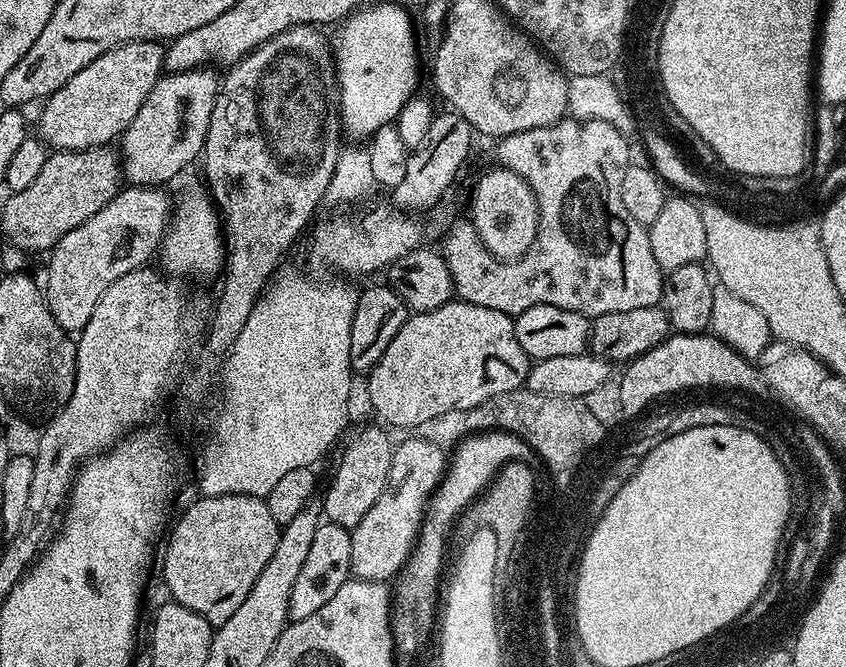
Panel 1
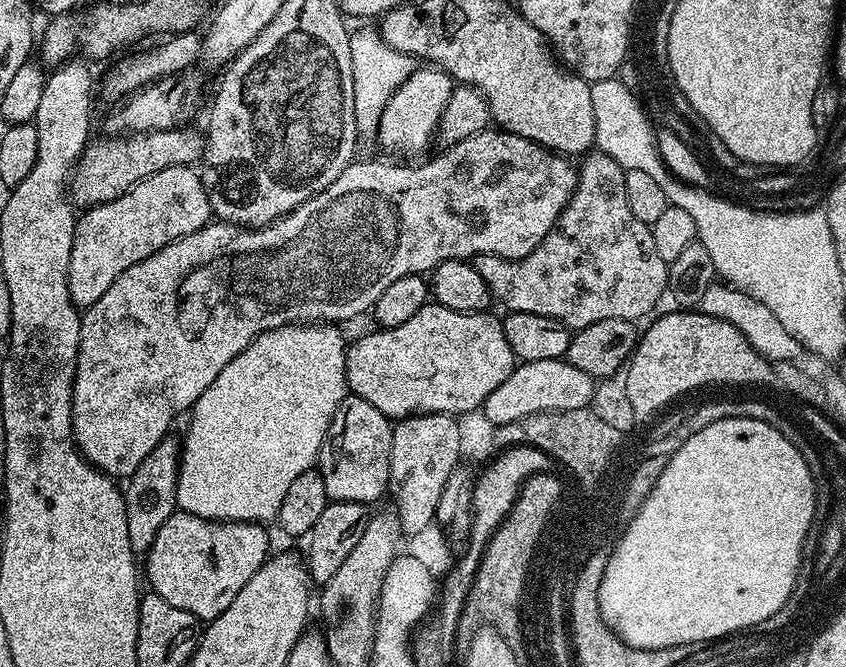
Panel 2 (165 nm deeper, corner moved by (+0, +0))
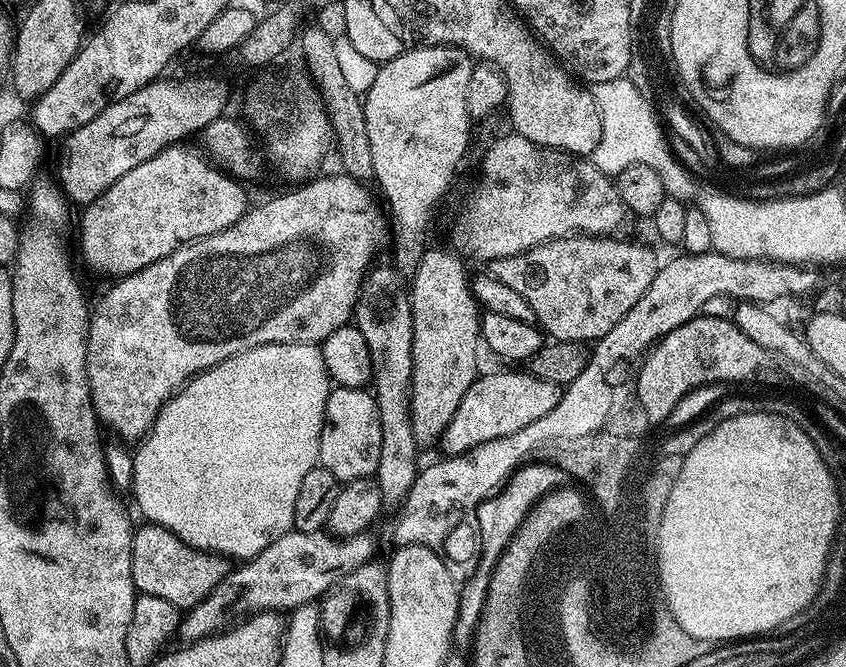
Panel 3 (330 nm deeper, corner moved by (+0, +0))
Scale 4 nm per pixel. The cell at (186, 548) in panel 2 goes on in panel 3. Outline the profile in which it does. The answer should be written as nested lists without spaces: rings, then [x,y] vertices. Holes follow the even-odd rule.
[[[144,522],[141,525],[133,531],[130,554],[130,570],[139,595],[154,594],[154,598],[166,598],[166,602],[174,602],[176,608],[187,610],[202,602],[218,581],[228,575],[230,564],[227,559],[201,554],[157,524]]]

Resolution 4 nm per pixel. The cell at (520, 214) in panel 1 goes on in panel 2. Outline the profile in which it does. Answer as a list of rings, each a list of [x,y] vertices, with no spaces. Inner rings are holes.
[[[485,130],[466,138],[457,144],[449,144],[443,149],[441,156],[433,158],[429,164],[420,164],[417,168],[407,168],[404,164],[387,164],[384,160],[360,160],[350,163],[334,182],[322,194],[310,198],[286,214],[282,220],[266,224],[263,228],[242,228],[239,224],[209,222],[199,232],[183,236],[180,240],[162,246],[150,258],[130,266],[83,313],[80,322],[80,349],[76,359],[76,376],[72,380],[72,439],[81,456],[100,472],[113,478],[127,478],[142,466],[142,458],[158,446],[162,437],[169,435],[172,419],[179,412],[187,413],[193,404],[198,402],[200,395],[226,370],[226,366],[250,342],[254,342],[264,332],[281,328],[284,324],[302,324],[305,322],[340,322],[336,320],[352,320],[355,316],[367,313],[382,298],[382,290],[390,286],[390,282],[398,282],[403,276],[431,273],[442,262],[447,260],[471,261],[478,256],[501,256],[507,260],[520,260],[528,256],[550,234],[557,218],[567,206],[568,199],[576,188],[577,169],[567,164],[563,155],[550,148],[544,148],[533,140],[522,138],[513,132],[503,130]]]

